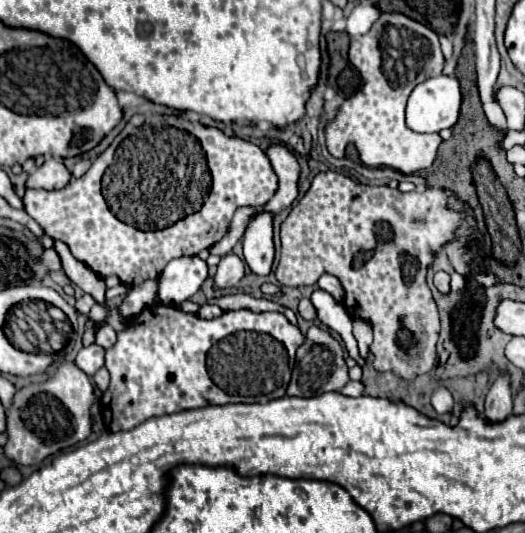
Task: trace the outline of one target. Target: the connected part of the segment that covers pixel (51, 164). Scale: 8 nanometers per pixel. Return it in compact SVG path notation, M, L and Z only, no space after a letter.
M48 156L46 162L30 174L26 186L28 188L44 188L44 190L58 190L64 188L72 180L70 170L64 166L62 160Z

